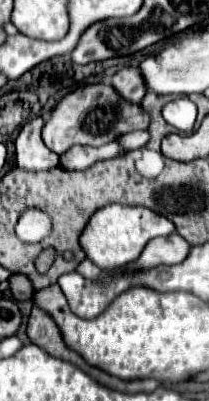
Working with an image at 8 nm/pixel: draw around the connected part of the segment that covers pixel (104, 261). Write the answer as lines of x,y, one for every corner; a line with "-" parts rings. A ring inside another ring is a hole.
107,205
101,207
93,217
87,221
85,229
81,231
81,249
85,257
103,271
113,271
117,267
125,267
139,259
143,247
149,239
159,235
171,235
175,225
163,217
153,213
145,207
121,207
121,205

